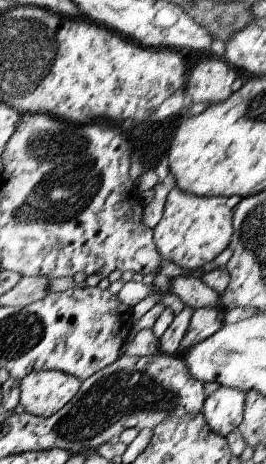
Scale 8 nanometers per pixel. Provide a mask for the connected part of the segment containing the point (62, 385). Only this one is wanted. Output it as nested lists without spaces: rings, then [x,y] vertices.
[[[61,371],[28,374],[19,381],[20,403],[27,413],[49,418],[79,392],[83,381]]]

